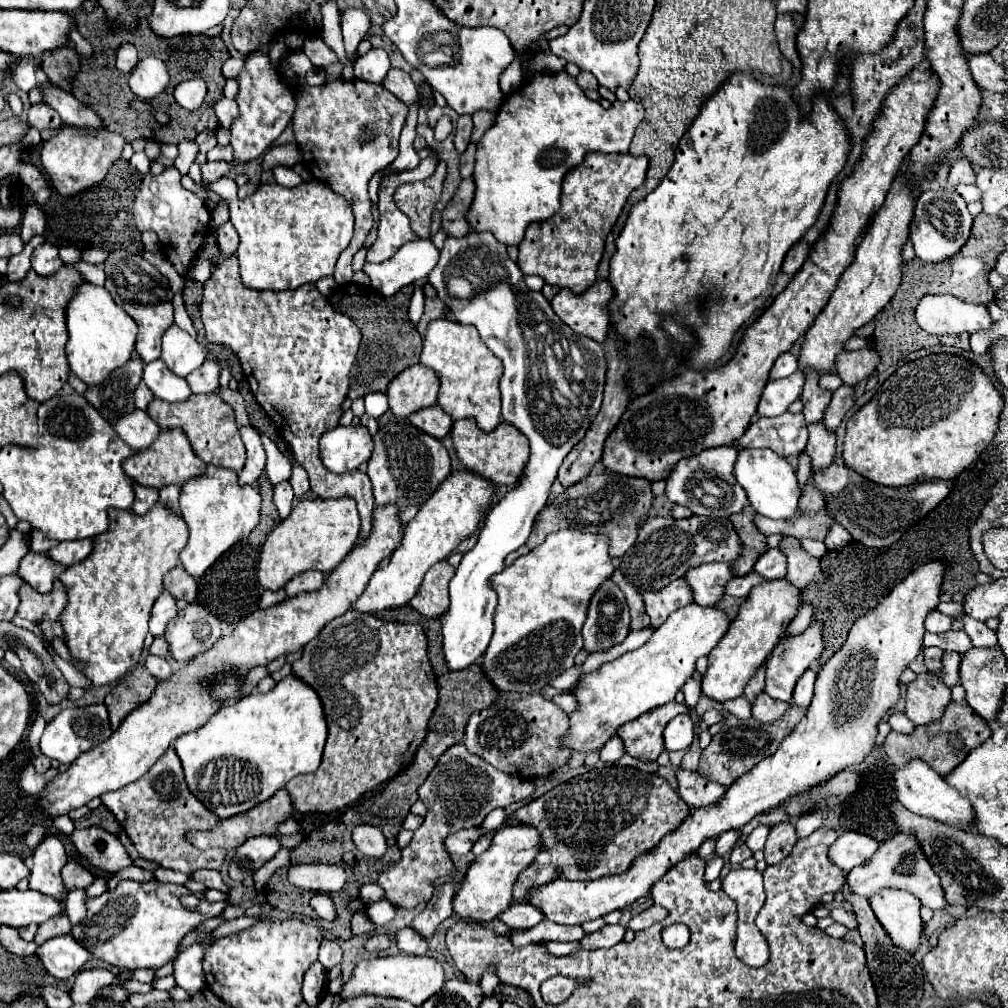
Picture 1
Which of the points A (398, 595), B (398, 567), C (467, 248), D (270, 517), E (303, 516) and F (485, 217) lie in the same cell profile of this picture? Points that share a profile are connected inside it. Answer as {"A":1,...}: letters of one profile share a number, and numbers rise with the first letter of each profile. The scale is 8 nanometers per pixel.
{"A":1,"B":1,"C":2,"D":3,"E":4,"F":5}

